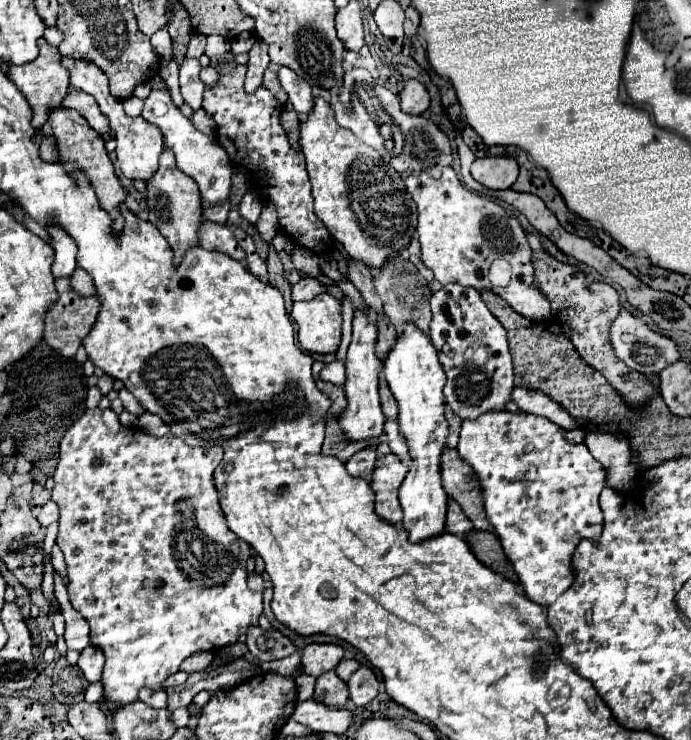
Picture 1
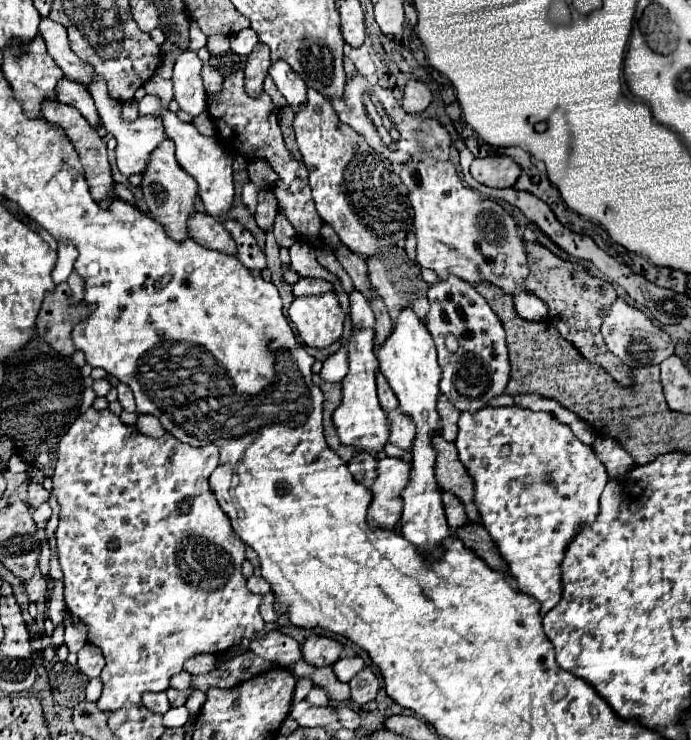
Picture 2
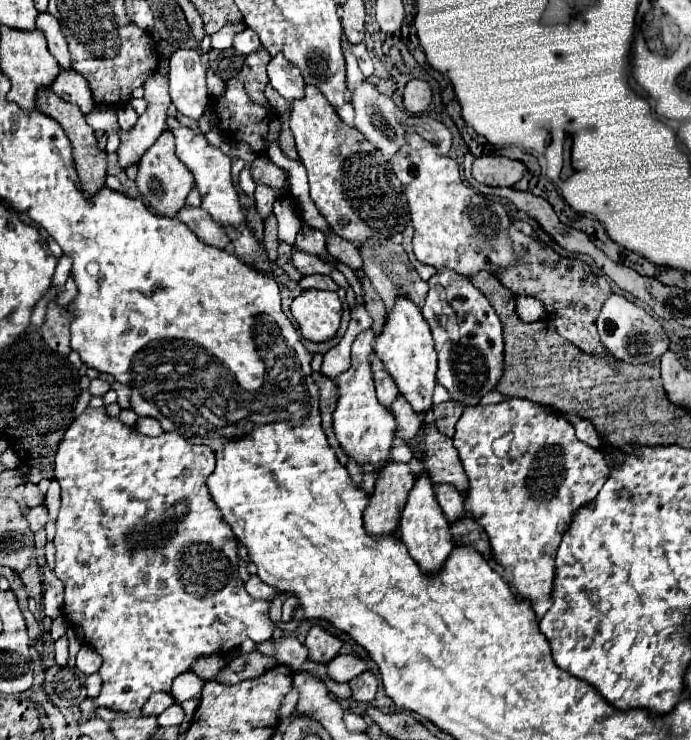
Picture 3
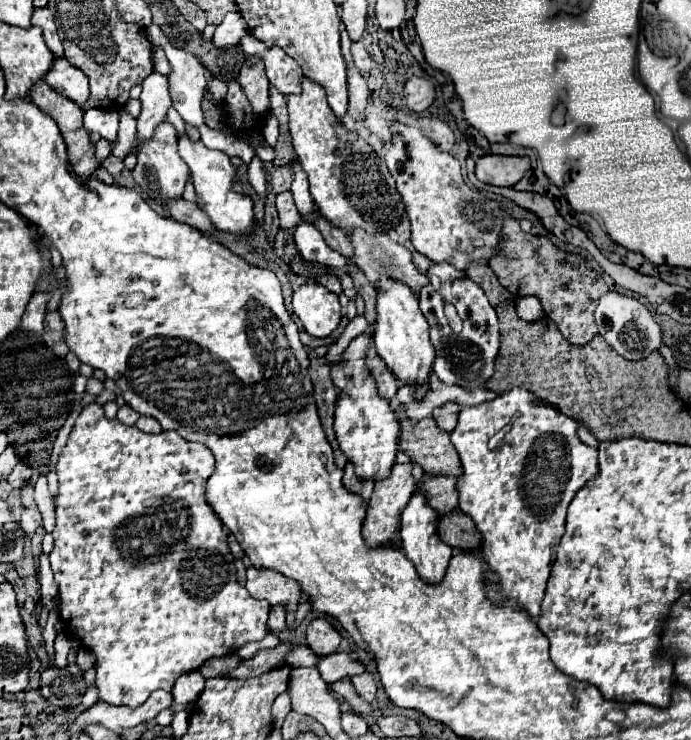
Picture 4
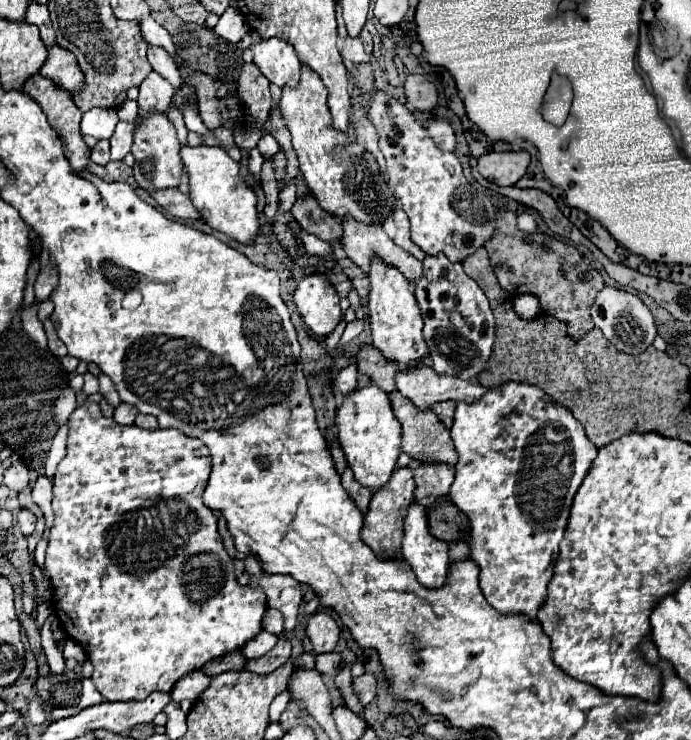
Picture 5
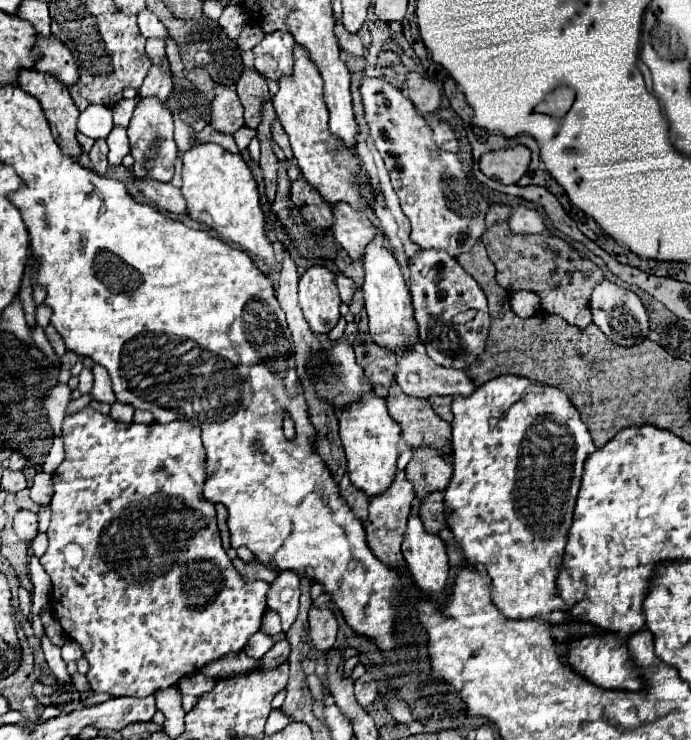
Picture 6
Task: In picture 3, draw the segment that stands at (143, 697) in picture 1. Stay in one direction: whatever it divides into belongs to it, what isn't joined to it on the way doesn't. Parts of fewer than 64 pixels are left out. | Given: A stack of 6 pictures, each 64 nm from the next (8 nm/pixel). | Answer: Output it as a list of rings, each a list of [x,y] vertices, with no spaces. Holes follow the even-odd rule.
[[[156,692],[156,694],[152,694],[150,698],[148,698],[148,702],[144,704],[144,708],[142,708],[142,712],[144,714],[162,714],[170,704],[174,704],[174,700],[170,698],[170,694],[166,692]]]

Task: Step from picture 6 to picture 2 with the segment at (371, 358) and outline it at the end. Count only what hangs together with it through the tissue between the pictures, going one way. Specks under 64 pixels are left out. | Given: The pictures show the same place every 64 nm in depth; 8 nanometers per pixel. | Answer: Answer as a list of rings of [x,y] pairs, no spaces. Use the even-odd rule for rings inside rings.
[[[378,372],[378,376],[376,376],[376,384],[378,384],[378,398],[380,398],[382,408],[384,408],[386,412],[398,408],[398,402],[396,402],[396,398],[394,398],[394,392],[390,390],[388,382],[384,380],[384,376],[382,376],[380,372]]]

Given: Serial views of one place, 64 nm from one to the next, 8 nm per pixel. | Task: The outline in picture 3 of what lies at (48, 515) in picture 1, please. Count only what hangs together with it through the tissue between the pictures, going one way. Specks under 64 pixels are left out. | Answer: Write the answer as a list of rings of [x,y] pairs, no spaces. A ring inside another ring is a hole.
[[[36,506],[36,508],[28,510],[26,520],[30,522],[30,528],[38,532],[38,530],[44,528],[44,524],[48,522],[48,508],[46,508],[46,506]]]

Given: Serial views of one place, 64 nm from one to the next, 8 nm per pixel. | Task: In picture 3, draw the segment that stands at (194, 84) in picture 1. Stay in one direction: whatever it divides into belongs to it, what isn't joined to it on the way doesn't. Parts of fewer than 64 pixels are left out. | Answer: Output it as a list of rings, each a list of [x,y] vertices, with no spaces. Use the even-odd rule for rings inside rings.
[[[178,50],[170,56],[170,96],[178,112],[198,120],[210,102],[206,66],[198,50]]]

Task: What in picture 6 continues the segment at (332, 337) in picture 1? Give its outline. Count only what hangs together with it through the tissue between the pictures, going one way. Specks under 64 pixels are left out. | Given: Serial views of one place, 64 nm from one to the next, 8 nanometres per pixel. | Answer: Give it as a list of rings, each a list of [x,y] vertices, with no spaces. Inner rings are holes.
[[[324,266],[308,268],[298,286],[298,304],[314,334],[328,334],[340,320],[340,296],[334,274]]]

